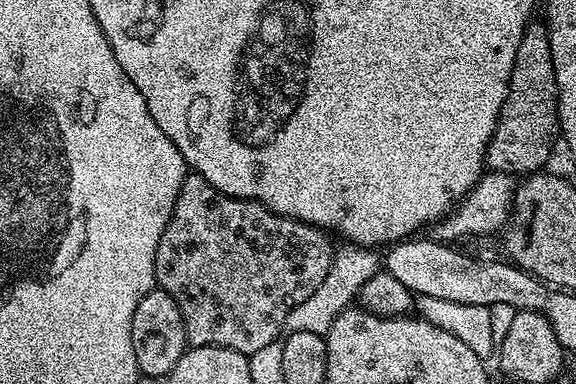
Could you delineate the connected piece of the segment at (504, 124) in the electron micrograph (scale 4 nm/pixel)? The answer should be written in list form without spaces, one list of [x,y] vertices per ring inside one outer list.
[[[537,21],[529,22],[528,26],[524,28],[524,36],[520,39],[518,45],[518,53],[514,53],[514,65],[512,66],[512,76],[508,82],[508,92],[502,101],[502,109],[500,116],[496,122],[496,128],[492,134],[492,140],[488,143],[486,152],[486,163],[493,171],[506,171],[513,177],[527,177],[541,169],[547,168],[548,158],[552,155],[552,150],[556,147],[556,139],[558,143],[558,136],[560,135],[560,114],[558,113],[558,89],[556,88],[556,78],[554,77],[554,61],[550,53],[550,41],[548,40],[548,28],[543,22],[536,23]]]

